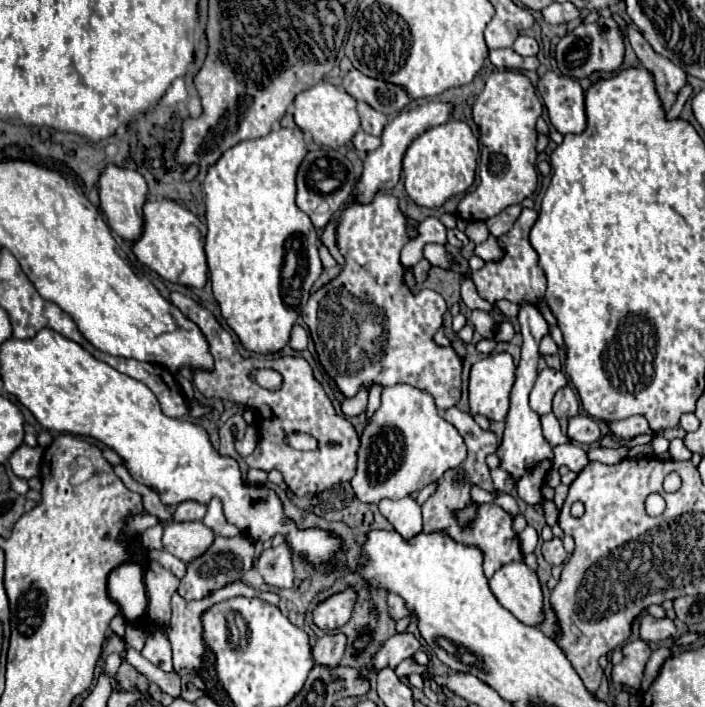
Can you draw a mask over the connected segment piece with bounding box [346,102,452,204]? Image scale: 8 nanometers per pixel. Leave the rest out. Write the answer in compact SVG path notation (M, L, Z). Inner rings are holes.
M426 102L414 110L408 110L408 112L402 112L398 114L390 124L384 126L384 132L382 132L382 144L368 152L366 160L364 160L364 170L354 186L354 198L350 198L346 204L350 204L352 200L360 202L360 204L368 204L374 200L374 196L382 190L392 190L398 180L400 180L400 174L402 174L402 158L406 154L406 148L422 134L426 132L428 128L434 128L434 126L440 126L448 120L452 112L452 106L450 104L444 104L444 102Z

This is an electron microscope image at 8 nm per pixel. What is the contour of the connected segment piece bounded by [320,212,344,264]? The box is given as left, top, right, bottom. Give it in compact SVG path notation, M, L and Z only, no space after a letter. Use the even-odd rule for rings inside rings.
M336 212L332 216L332 220L322 228L322 234L320 234L320 242L328 248L328 252L332 254L332 258L338 262L338 264L344 264L344 256L340 254L338 250L338 238L336 238L336 226L338 226L338 218L340 218L340 212Z

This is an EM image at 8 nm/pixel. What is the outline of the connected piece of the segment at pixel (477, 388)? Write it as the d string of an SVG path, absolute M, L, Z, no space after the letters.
M490 354L478 360L470 370L470 414L482 414L488 420L506 420L514 382L516 364L510 354Z

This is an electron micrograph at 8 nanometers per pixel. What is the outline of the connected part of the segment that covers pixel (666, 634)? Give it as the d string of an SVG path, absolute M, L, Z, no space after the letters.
M650 614L642 616L642 624L640 624L640 638L646 642L662 642L672 638L676 632L676 626L670 618L654 618Z

